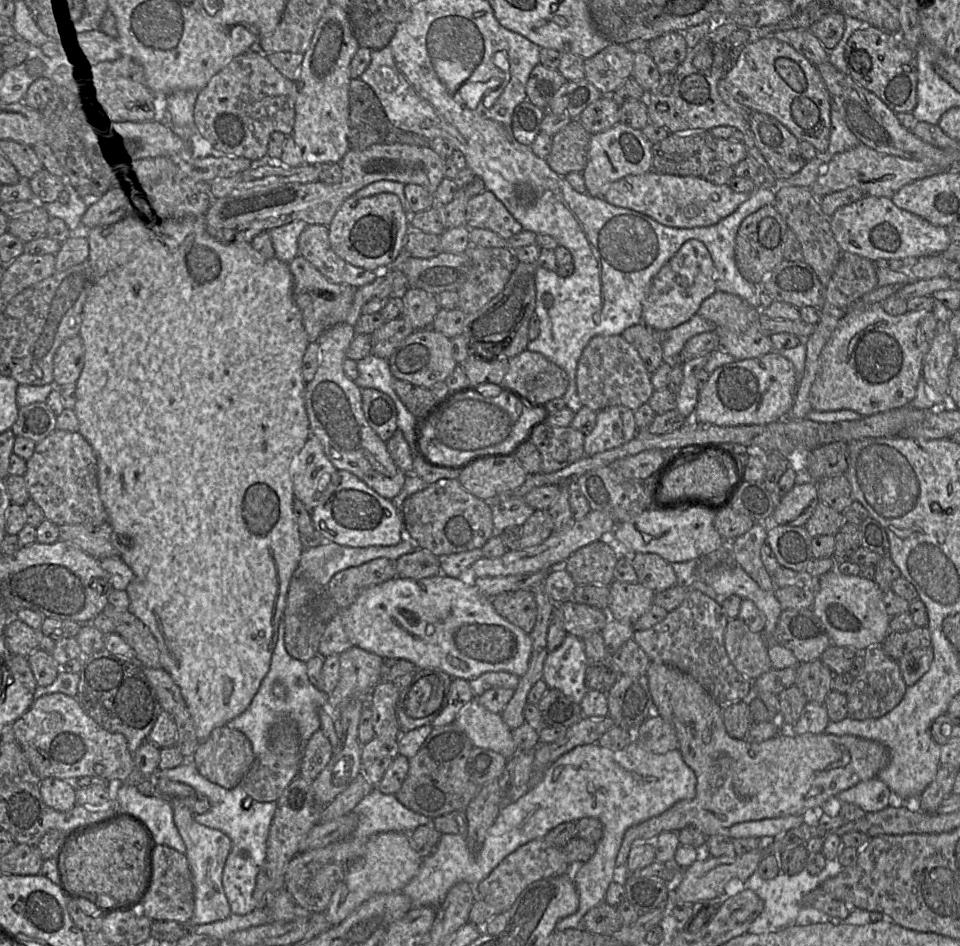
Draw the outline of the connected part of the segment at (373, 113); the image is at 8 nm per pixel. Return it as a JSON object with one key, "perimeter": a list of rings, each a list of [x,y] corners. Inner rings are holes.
{"perimeter":[[[351,79],[349,85],[349,132],[348,143],[352,151],[362,151],[376,144],[407,144],[429,147],[426,137],[396,128],[387,118],[374,91],[362,80]]]}

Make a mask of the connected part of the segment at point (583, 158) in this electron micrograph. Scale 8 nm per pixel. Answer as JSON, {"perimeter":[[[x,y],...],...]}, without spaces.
{"perimeter":[[[571,120],[552,137],[552,148],[545,161],[560,176],[565,176],[570,172],[582,173],[588,162],[591,135],[578,120]]]}

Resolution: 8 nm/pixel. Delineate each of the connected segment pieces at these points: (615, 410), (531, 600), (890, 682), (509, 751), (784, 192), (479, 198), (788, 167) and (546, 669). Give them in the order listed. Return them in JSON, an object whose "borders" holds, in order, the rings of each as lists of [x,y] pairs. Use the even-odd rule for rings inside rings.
{"borders":[[[[611,406],[597,411],[594,429],[585,434],[584,456],[616,448],[634,439],[639,429],[634,411],[625,406]]],[[[533,590],[508,591],[491,598],[496,611],[506,620],[530,633],[538,617]]],[[[872,646],[861,652],[863,667],[845,693],[848,717],[855,720],[880,718],[893,710],[903,699],[907,685],[902,677],[898,661],[886,655],[881,646]]],[[[476,699],[460,709],[453,723],[465,730],[475,747],[492,750],[505,758],[519,751],[501,715],[489,711]]],[[[789,186],[776,190],[774,206],[785,220],[788,228],[796,234],[803,250],[802,261],[805,261],[815,271],[821,283],[826,286],[843,251],[839,247],[832,232],[830,217],[825,215],[821,209],[820,199],[812,193],[810,187]]],[[[488,190],[469,199],[465,225],[468,228],[490,230],[504,239],[509,239],[523,230],[504,204]]],[[[750,111],[748,122],[754,135],[755,144],[776,178],[789,177],[803,168],[807,161],[801,154],[800,140],[786,126],[776,118],[757,111]]],[[[568,633],[559,647],[549,651],[543,665],[542,679],[580,704],[588,691],[586,669],[590,661],[581,638]]]]}

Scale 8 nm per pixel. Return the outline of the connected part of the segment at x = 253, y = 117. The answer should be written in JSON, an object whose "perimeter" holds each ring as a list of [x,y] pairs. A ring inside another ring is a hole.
{"perimeter":[[[242,53],[215,74],[199,92],[194,122],[201,136],[224,155],[258,161],[267,154],[273,132],[292,136],[295,123],[296,88],[266,59],[256,53]]]}

